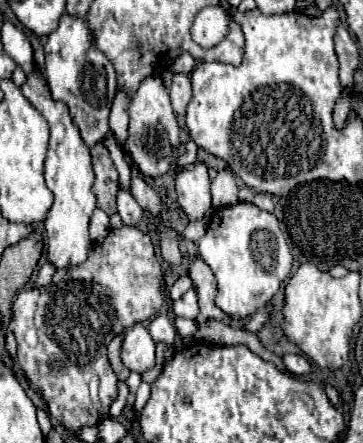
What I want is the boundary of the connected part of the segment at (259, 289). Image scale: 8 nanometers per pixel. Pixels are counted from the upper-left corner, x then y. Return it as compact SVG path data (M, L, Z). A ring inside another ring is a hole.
M252 202L216 208L204 238L198 242L198 256L212 268L218 280L216 306L242 320L270 302L292 268L292 252L276 216Z

